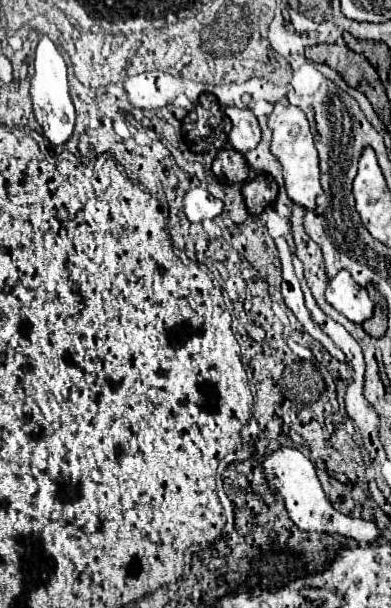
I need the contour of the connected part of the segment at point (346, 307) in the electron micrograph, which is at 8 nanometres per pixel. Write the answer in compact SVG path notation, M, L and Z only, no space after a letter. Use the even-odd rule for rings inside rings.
M340 270L326 288L326 302L332 304L348 320L362 324L372 316L374 304L368 298L366 288L356 284L348 270Z

